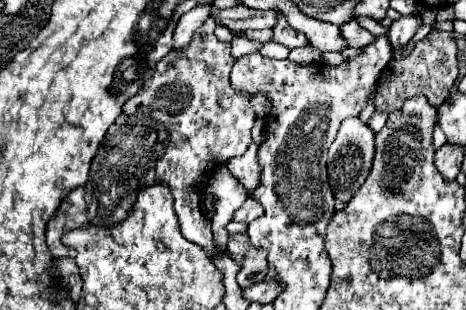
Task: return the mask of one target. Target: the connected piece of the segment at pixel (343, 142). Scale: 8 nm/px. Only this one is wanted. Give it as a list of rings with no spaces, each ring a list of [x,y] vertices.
[[[346,118],[328,152],[328,176],[330,176],[330,186],[334,192],[334,198],[338,198],[342,202],[352,200],[352,196],[360,190],[360,186],[368,178],[368,172],[372,168],[372,158],[374,158],[372,128],[368,124],[364,124],[360,118]]]

